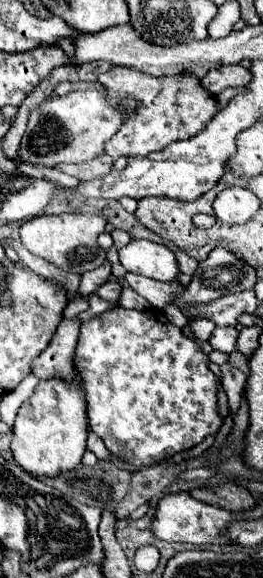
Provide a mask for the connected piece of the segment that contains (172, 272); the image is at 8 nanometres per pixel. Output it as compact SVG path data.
M131 239L125 247L119 249L119 261L125 271L157 281L175 281L179 273L173 251L149 239Z

